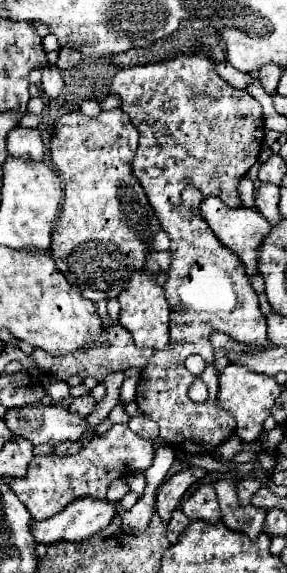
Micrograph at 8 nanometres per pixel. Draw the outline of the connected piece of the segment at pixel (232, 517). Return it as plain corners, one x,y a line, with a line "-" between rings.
218,480
214,482
220,510
222,510
222,520
230,530
238,530
246,534
250,540
258,538
262,532
262,524
266,518
266,512
256,506
240,506
238,496
234,492
234,482
230,480

